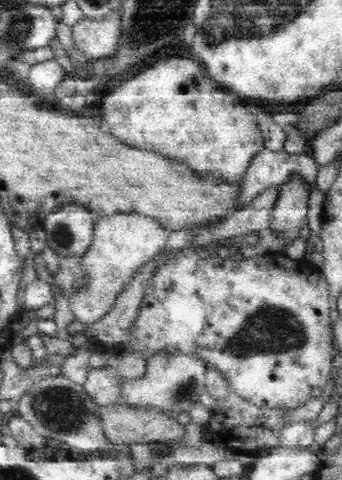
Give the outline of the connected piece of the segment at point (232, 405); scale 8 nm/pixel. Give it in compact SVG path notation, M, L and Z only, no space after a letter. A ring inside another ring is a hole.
M228 380L228 388L224 396L210 396L212 404L208 408L208 416L204 418L200 428L202 442L208 442L220 448L226 448L236 455L254 458L264 448L274 446L282 440L288 423L292 423L294 412L299 405L267 405L258 404L252 399L241 396L232 381Z

